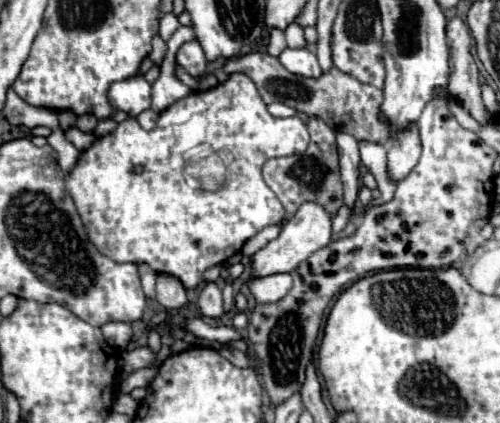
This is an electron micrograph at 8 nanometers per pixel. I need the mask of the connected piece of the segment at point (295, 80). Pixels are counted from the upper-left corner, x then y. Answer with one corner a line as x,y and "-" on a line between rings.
252,51
238,59
228,59
224,65
226,73
246,73
256,89
260,91
260,97
266,105
270,103
284,103
300,113
306,113
308,117
322,119
328,127
334,131
346,131
356,141
370,141
370,143
386,143
390,141
390,133
386,133
386,123
380,119
380,105
382,105
382,91
360,83
352,75
346,75
332,67
330,71
322,73
318,79
306,79
300,75
292,75
282,67
278,57
272,57
262,51

